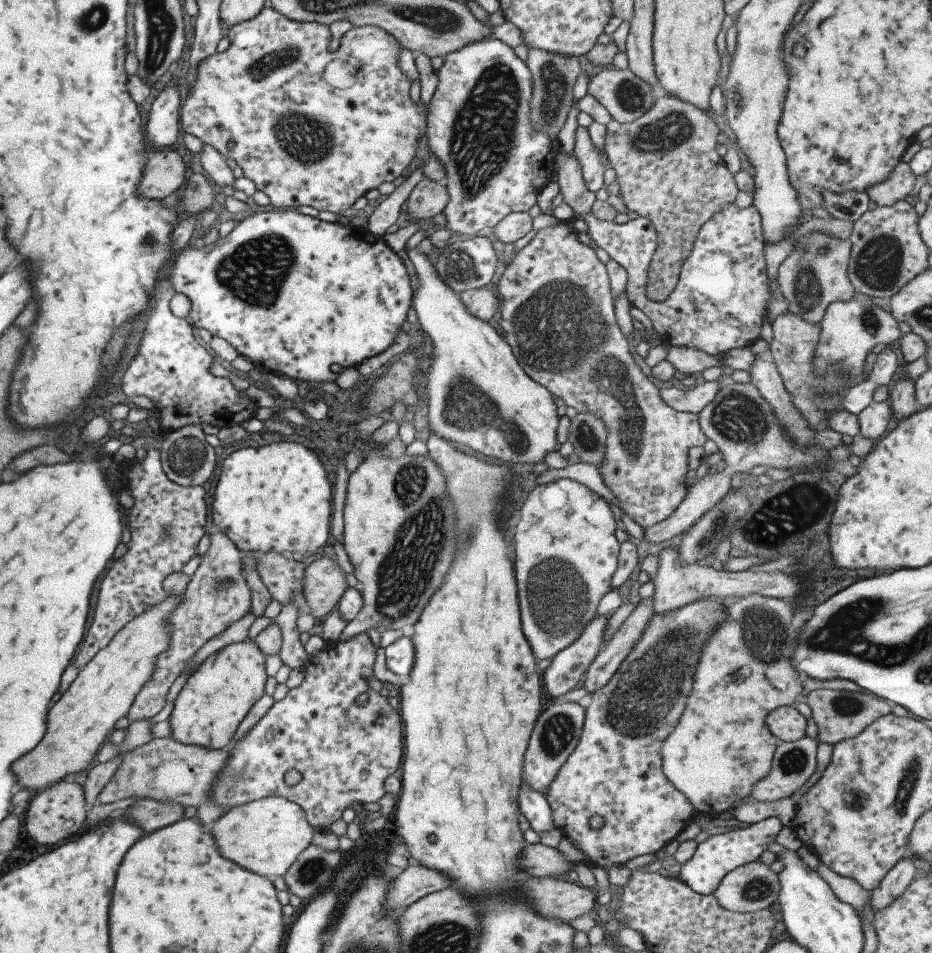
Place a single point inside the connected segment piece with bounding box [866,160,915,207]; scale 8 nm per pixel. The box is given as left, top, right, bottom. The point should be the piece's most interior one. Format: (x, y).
(897, 185)

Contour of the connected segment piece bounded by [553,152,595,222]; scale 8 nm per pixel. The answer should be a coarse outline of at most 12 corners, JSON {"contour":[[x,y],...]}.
{"contour":[[558,152],[558,189],[575,220],[595,200],[581,179],[579,163]]}

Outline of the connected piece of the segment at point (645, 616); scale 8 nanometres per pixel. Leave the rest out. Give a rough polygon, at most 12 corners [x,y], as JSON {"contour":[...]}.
{"contour":[[652,597],[630,610],[589,663],[582,688],[611,680],[653,614]]}

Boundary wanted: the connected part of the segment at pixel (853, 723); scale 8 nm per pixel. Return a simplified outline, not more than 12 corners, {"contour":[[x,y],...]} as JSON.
{"contour":[[815,689],[802,700],[815,740],[857,736],[891,712],[873,693]]}

